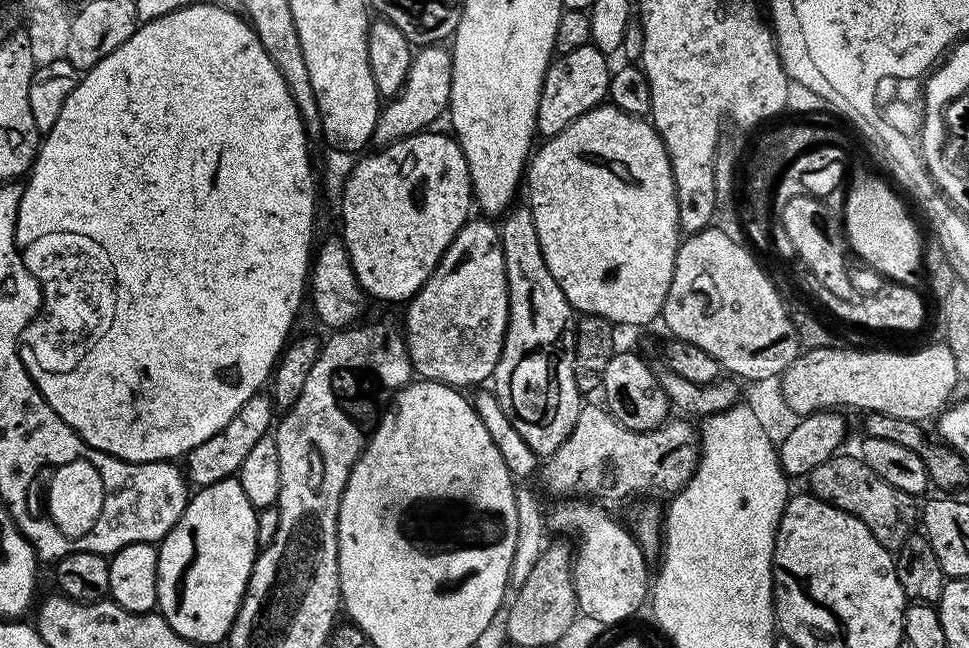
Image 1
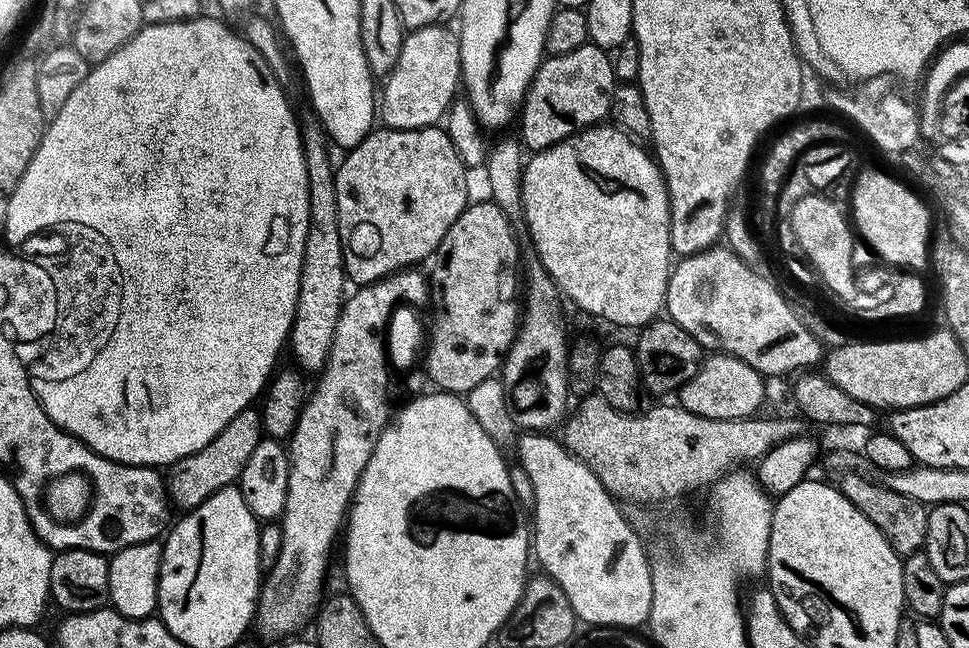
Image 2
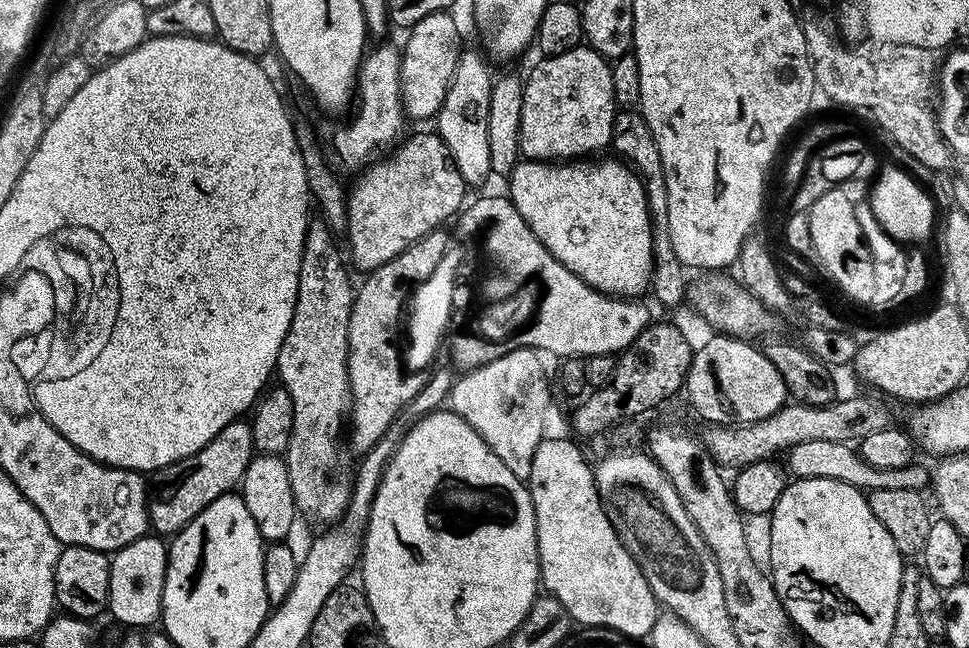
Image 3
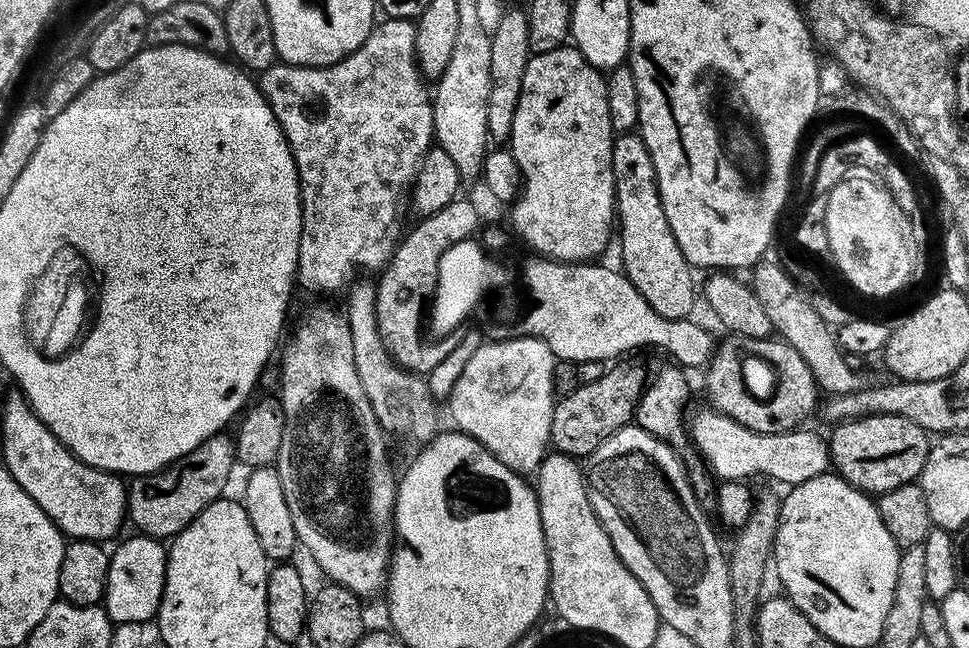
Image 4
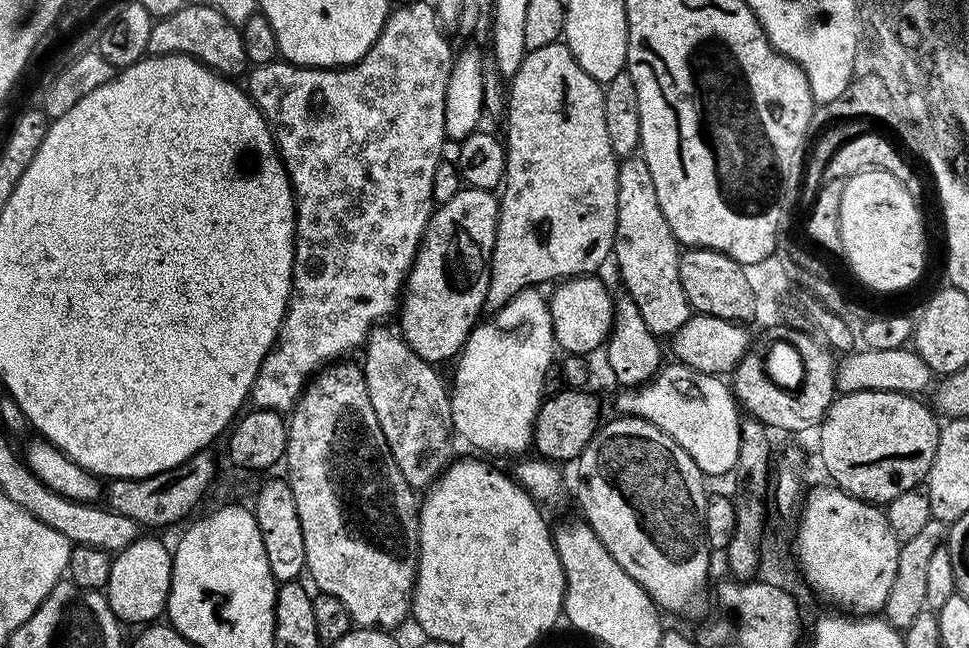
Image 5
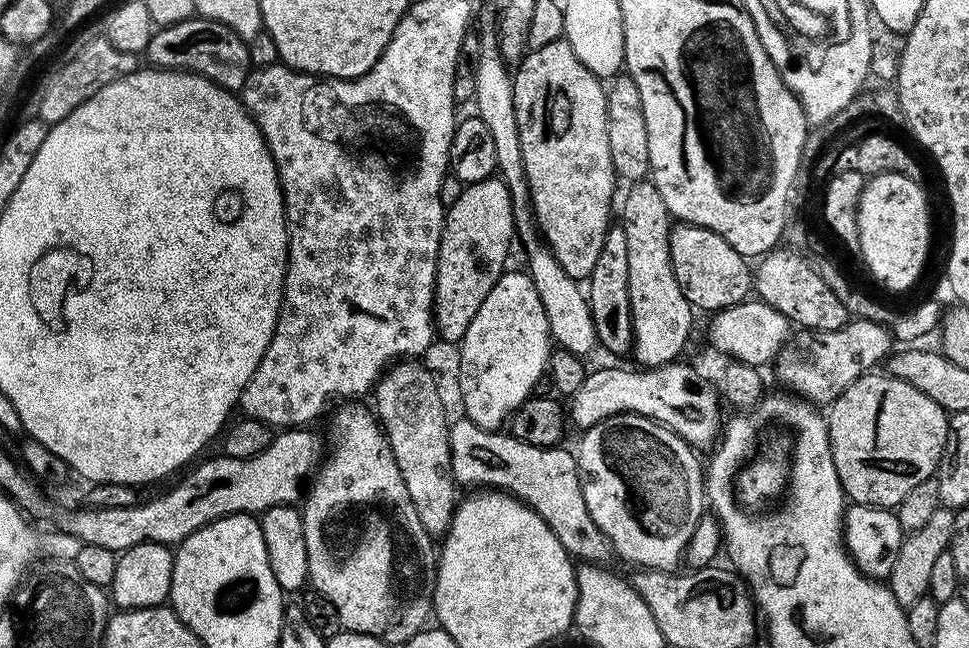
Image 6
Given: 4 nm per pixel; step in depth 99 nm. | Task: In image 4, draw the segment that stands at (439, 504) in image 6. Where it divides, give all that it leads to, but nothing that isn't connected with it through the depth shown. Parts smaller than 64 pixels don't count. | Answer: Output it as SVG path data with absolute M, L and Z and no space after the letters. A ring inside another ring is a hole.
M357 275L346 290L345 313L353 339L354 364L362 388L370 398L371 408L378 418L380 427L389 435L396 434L408 442L423 446L435 437L438 426L439 405L431 394L427 379L421 373L401 368L390 355L380 338L377 328L376 285L367 275Z

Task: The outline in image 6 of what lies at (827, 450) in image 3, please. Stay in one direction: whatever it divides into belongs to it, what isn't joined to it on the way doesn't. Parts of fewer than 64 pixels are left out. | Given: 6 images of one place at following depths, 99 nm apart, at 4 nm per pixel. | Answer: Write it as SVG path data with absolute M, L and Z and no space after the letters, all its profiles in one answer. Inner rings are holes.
M673 362L664 364L661 368L645 368L631 372L628 368L600 368L589 371L586 382L570 398L570 420L580 427L580 430L593 428L598 422L602 422L611 416L619 416L622 412L632 412L636 416L649 416L659 424L664 424L674 434L681 436L693 449L711 449L717 443L722 432L722 416L720 420L721 397L716 388L705 377L695 372L691 363Z

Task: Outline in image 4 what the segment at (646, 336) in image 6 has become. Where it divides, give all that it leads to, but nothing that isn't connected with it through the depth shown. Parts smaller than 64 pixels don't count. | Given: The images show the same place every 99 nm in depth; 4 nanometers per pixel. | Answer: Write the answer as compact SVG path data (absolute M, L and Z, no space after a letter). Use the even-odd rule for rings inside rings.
M639 131L619 133L612 142L612 169L616 191L618 240L620 236L620 260L628 281L650 302L650 306L662 318L687 320L693 315L692 307L698 304L698 284L692 281L694 269L682 254L666 222L666 210L662 210L662 198L658 190L658 178L654 170L654 158L646 150L646 142Z

